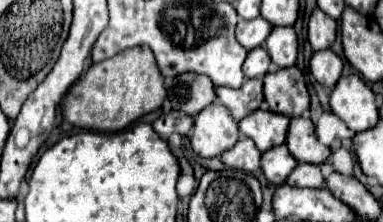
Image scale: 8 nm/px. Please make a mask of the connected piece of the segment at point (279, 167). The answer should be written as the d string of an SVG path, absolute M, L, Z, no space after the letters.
M277 146L275 150L269 150L267 154L263 154L263 162L261 168L265 172L265 178L275 184L281 186L285 184L285 180L289 178L289 174L295 170L299 162L291 156L291 152L287 150L287 146Z

